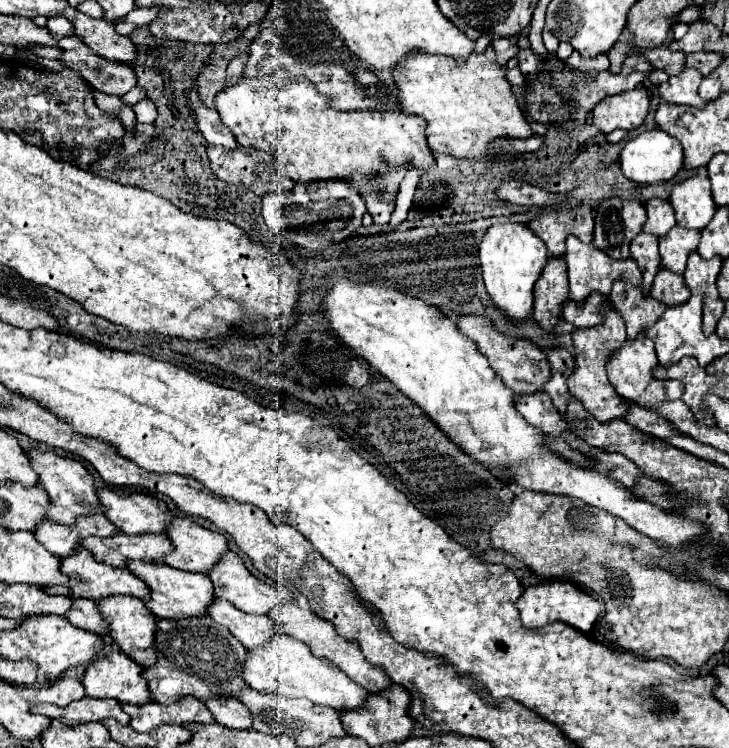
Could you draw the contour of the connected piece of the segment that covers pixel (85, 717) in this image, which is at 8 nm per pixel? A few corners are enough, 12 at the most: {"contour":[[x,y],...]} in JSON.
{"contour":[[80,698],[64,708],[72,722],[116,718],[128,724],[118,700]]}

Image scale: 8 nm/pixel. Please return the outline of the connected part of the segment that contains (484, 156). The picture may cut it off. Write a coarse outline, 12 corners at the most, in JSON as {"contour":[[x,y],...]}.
{"contour":[[490,46],[464,64],[406,56],[402,112],[428,122],[432,152],[504,160],[530,138]]}

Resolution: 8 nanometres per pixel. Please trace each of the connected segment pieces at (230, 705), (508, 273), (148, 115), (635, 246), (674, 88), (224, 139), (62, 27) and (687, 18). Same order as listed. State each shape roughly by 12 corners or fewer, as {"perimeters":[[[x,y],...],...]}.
{"perimeters":[[[236,698],[202,702],[226,728],[252,728],[248,710]],[[522,224],[492,226],[478,256],[486,292],[514,322],[534,308],[548,250]],[[148,98],[134,106],[140,124],[156,120],[156,106]],[[640,232],[630,256],[642,270],[642,294],[650,294],[660,270],[656,236]],[[694,68],[658,86],[668,104],[704,108],[698,96],[704,76]],[[198,86],[190,88],[188,104],[198,130],[210,146],[236,150],[232,132],[214,108],[200,102]],[[64,16],[50,18],[46,28],[56,40],[72,36]],[[690,6],[680,16],[678,22],[692,24],[702,18],[700,6]]]}

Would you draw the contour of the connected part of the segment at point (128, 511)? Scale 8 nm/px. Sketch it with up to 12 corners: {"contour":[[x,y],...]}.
{"contour":[[122,488],[98,490],[104,516],[124,534],[164,534],[166,504]]}

